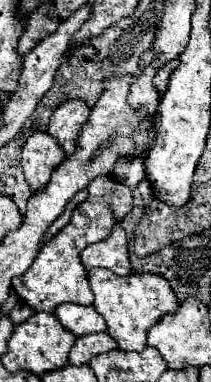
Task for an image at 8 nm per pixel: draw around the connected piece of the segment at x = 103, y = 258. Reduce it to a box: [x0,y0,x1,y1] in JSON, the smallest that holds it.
[81,224,129,276]

